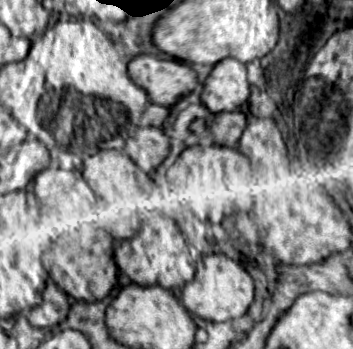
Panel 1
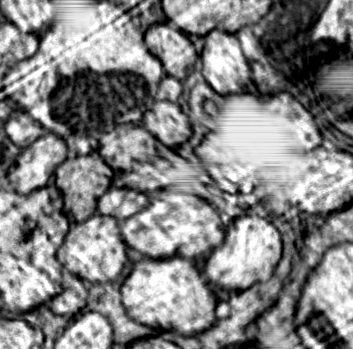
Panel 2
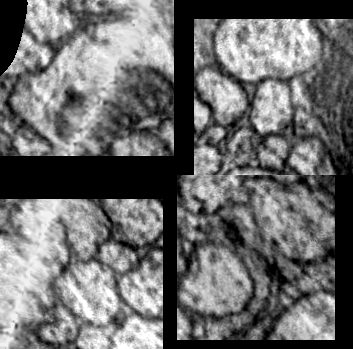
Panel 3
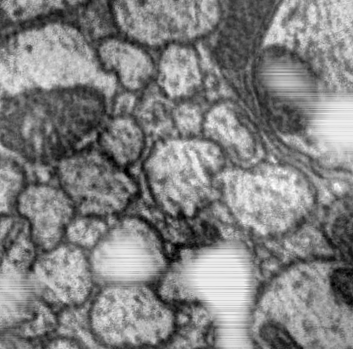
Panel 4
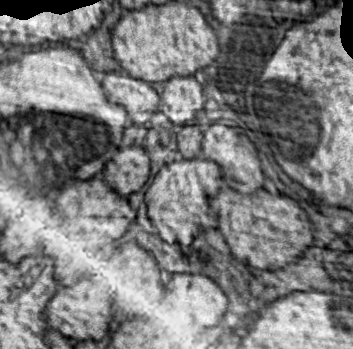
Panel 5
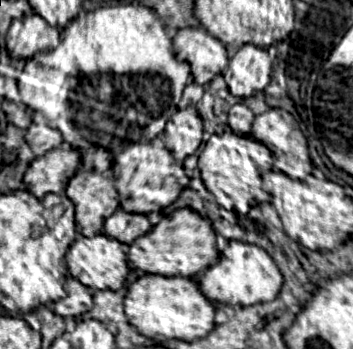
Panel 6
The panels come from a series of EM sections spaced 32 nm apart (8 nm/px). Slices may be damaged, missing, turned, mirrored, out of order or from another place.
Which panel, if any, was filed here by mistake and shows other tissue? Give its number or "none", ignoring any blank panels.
none

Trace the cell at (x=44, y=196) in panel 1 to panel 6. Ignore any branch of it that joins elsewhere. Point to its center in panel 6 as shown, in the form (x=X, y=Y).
(x=94, y=199)

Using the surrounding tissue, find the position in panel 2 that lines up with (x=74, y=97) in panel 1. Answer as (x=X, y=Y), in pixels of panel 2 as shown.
(x=89, y=81)

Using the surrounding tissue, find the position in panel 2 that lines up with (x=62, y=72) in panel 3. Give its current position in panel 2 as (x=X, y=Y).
(x=48, y=57)

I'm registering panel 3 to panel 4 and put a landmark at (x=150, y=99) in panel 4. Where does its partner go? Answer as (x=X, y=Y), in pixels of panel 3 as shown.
(x=239, y=134)

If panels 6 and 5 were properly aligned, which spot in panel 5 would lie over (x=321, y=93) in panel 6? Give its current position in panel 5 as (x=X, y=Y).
(x=263, y=101)

